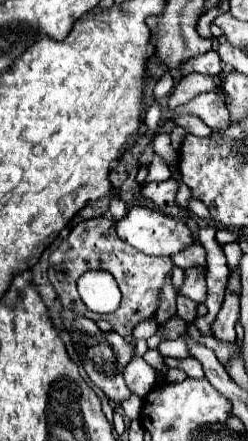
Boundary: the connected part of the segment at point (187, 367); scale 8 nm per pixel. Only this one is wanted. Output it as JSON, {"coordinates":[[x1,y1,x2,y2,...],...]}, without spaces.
{"coordinates":[[185,357,185,359,165,359,165,365,167,367,177,367,181,371,185,371,189,377,197,377,197,379,203,377,201,363,197,359,193,359,193,357]]}

